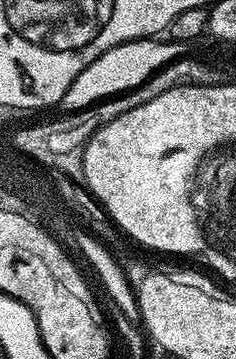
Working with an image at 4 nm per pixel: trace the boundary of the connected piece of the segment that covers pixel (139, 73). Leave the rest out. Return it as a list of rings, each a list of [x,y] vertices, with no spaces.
[[[146,38],[112,47],[81,71],[68,87],[67,94],[61,99],[66,108],[70,112],[77,112],[80,109],[89,108],[90,105],[108,96],[117,96],[121,92],[126,92],[127,89],[133,89],[135,86],[141,85],[146,78],[157,72],[163,65],[184,55],[185,48],[180,41],[159,41],[160,39],[157,38]]]

